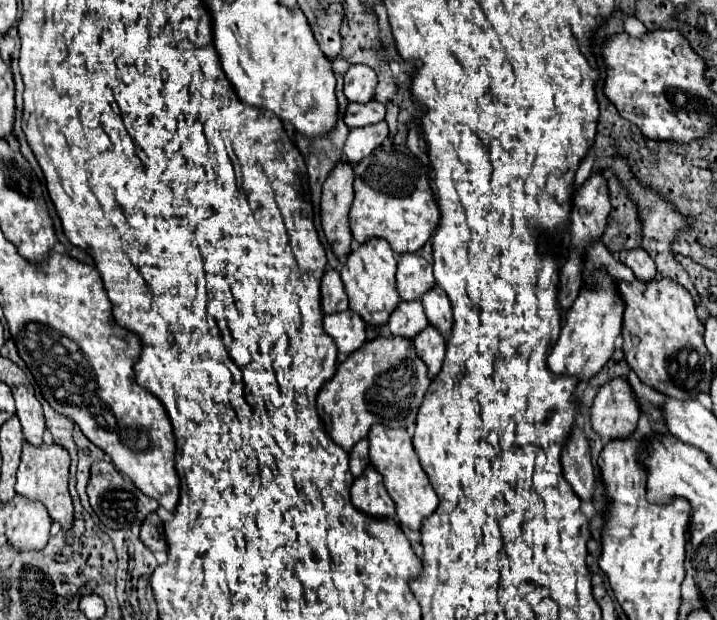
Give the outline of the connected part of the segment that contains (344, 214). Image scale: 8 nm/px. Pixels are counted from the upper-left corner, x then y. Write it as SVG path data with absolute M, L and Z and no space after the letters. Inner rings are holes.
M339 160L323 182L321 196L321 226L331 242L337 258L343 260L351 250L351 228L349 228L349 210L353 202L353 164Z

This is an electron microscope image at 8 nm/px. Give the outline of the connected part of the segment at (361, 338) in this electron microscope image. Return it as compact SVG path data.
M353 310L327 314L323 320L323 328L335 340L341 358L355 352L355 348L361 348L367 338L365 320L359 314L355 314Z

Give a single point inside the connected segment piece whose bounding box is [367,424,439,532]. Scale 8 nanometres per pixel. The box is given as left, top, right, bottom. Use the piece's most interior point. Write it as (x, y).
(391, 449)

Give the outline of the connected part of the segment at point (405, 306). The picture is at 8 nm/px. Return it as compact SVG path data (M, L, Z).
M401 300L401 304L393 310L389 318L389 330L391 334L405 336L405 338L415 338L425 326L429 324L423 304L419 300Z

